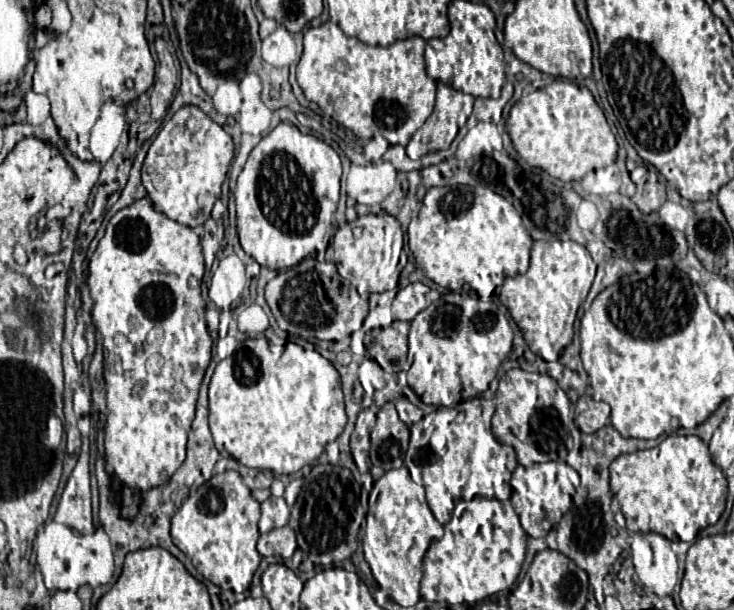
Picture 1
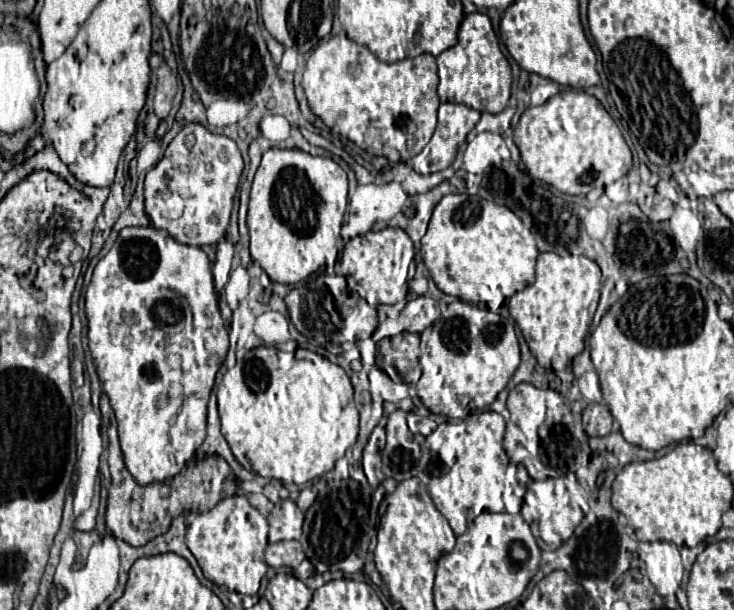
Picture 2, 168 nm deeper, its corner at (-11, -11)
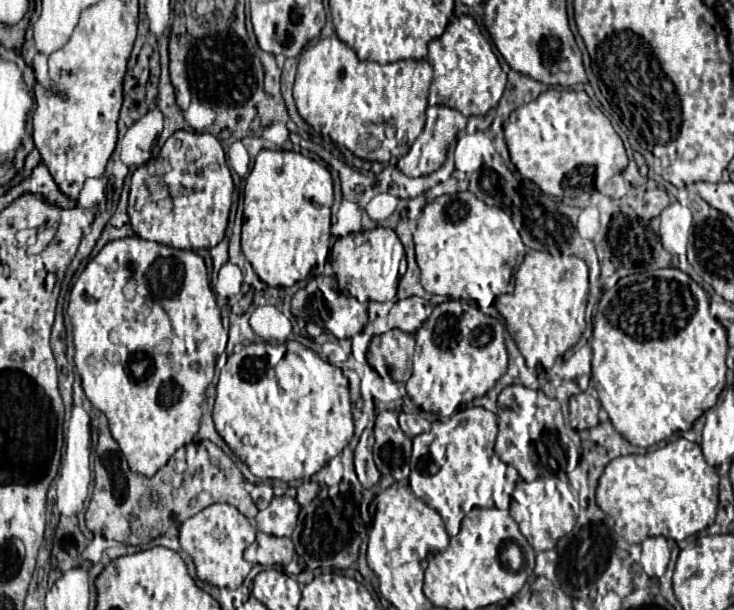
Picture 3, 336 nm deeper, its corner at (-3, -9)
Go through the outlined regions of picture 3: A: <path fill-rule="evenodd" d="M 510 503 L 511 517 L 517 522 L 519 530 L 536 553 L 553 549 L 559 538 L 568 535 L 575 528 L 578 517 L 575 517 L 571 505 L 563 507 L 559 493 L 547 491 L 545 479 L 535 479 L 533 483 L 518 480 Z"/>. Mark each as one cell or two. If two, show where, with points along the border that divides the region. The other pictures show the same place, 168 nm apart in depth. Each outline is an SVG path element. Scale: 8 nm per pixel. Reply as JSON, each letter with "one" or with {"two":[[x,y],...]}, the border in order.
{"A":"one"}

